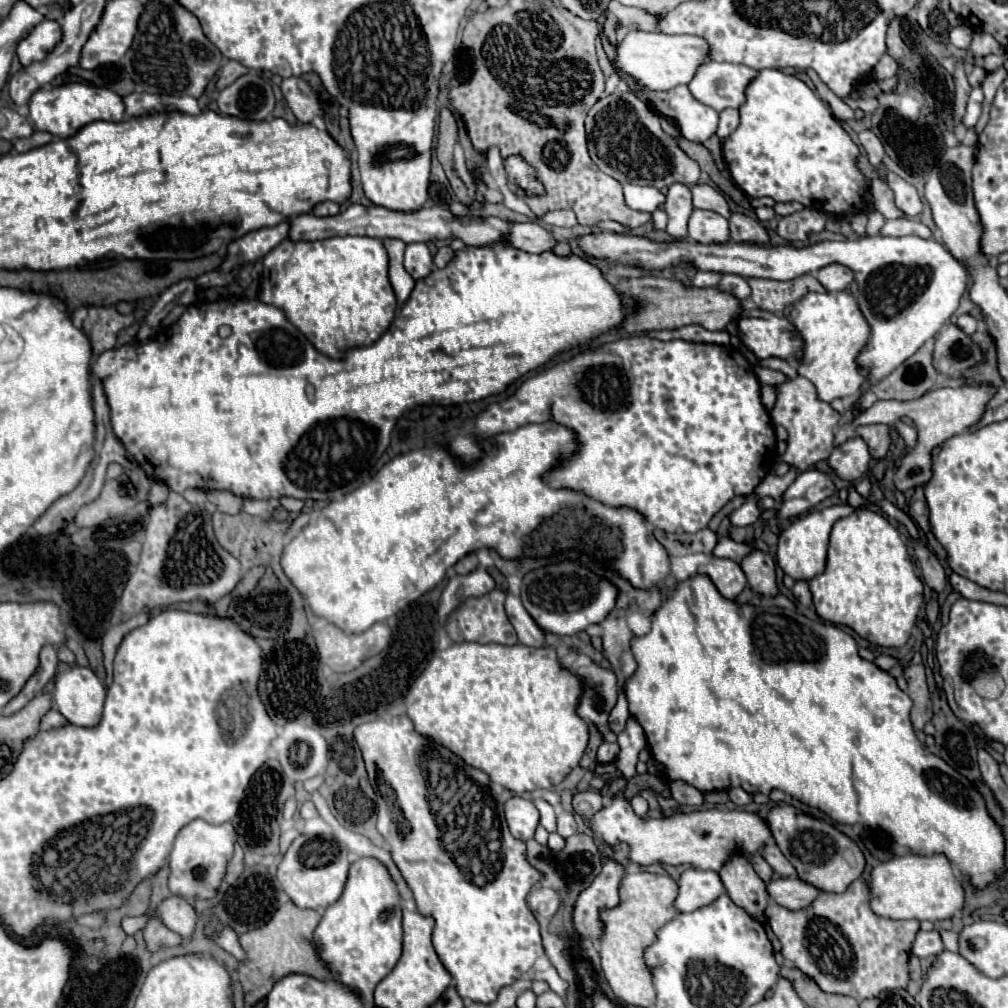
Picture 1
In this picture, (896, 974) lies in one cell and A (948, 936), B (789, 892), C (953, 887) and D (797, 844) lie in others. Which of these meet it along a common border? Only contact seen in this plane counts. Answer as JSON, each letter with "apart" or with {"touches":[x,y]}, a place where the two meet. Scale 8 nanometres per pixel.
{"A":"apart","B":{"touches":[794,909]},"C":{"touches":[883,916]},"D":{"touches":[843,890]}}

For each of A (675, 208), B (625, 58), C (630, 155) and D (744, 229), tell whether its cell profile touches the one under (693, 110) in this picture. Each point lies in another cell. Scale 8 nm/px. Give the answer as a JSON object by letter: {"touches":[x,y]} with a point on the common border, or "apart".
{"A":"apart","B":{"touches":[662,91]},"C":{"touches":[648,104]},"D":"apart"}

